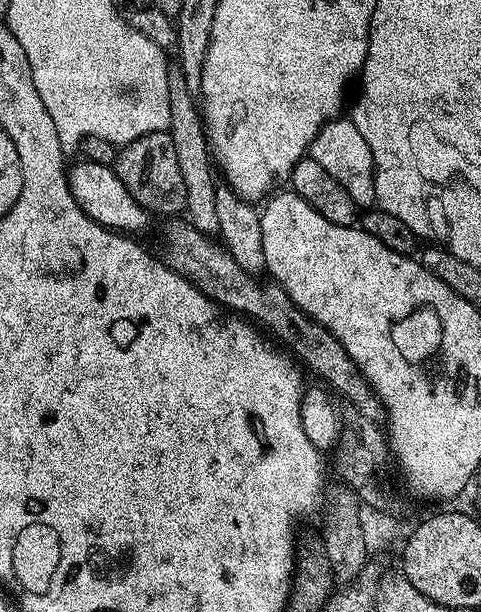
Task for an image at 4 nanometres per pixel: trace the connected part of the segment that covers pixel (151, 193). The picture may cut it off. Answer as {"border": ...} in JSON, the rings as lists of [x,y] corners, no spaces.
{"border":[[[165,130],[140,136],[117,151],[112,167],[124,188],[151,215],[178,216],[186,209],[184,176],[180,176],[180,160],[176,160],[176,144]]]}

